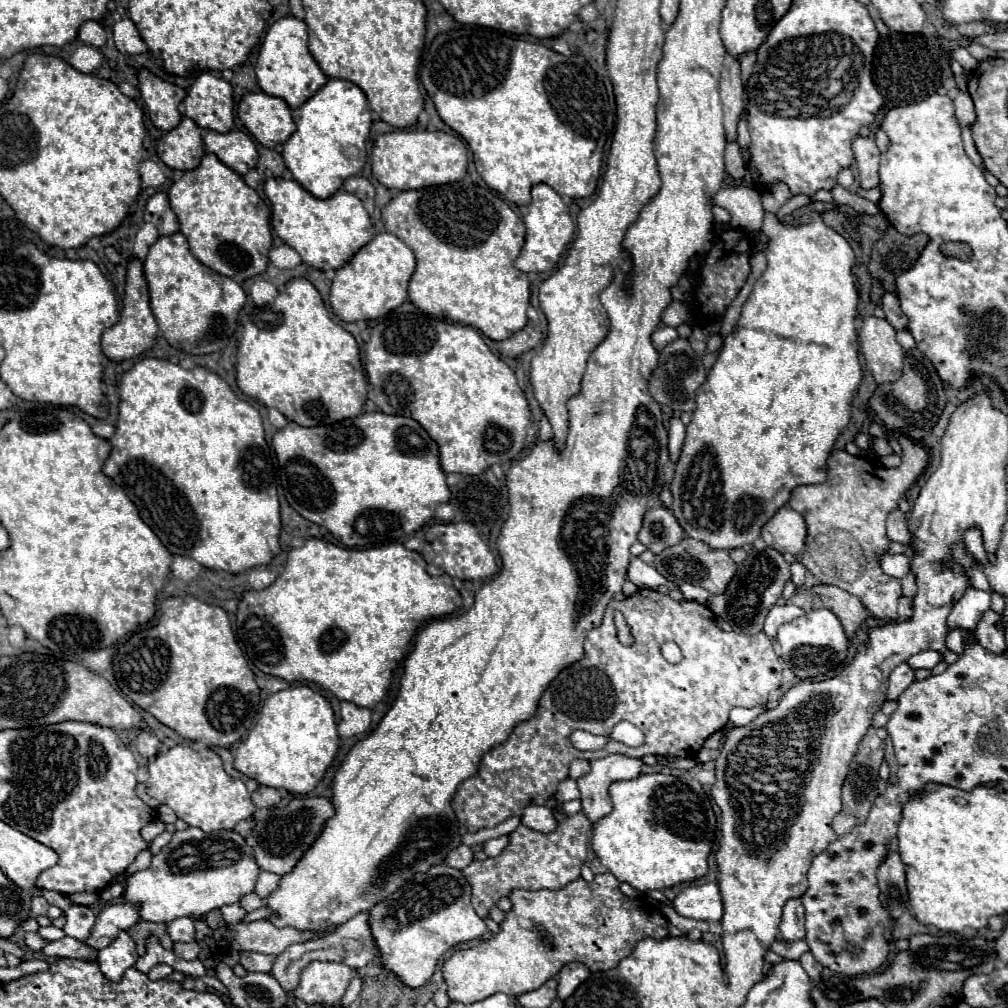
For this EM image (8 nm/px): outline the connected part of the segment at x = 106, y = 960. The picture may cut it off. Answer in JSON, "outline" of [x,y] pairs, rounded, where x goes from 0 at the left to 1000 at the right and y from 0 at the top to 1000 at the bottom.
{"outline":[[[119,925],[117,931],[97,944],[97,956],[105,972],[119,972],[123,962],[131,960],[135,954],[135,938],[125,925]]]}

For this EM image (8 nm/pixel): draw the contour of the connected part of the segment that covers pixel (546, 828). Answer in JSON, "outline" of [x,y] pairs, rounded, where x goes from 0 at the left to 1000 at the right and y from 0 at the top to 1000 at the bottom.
{"outline":[[[528,798],[528,800],[520,802],[516,813],[520,819],[524,819],[526,823],[532,823],[532,825],[548,825],[552,821],[552,813],[544,800]]]}

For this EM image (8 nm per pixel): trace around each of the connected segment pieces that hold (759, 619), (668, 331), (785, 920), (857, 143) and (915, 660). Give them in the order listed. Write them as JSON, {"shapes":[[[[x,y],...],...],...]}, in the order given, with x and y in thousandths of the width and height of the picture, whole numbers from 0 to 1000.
{"shapes":[[[[744,544],[740,556],[732,562],[728,573],[716,589],[704,591],[704,605],[720,615],[728,627],[752,629],[756,627],[762,605],[776,591],[776,583],[784,573],[784,560],[768,544]]],[[[658,322],[655,327],[649,329],[647,337],[649,337],[649,343],[655,347],[655,345],[659,345],[662,341],[671,337],[673,334],[674,332],[671,325]]],[[[784,891],[776,905],[774,925],[780,933],[796,933],[798,931],[798,899],[794,891]]],[[[849,135],[845,141],[845,149],[849,155],[849,163],[853,169],[853,183],[855,187],[869,187],[871,183],[871,163],[873,163],[873,149],[863,135]]],[[[919,645],[919,647],[913,647],[909,651],[905,651],[901,655],[901,659],[905,659],[905,663],[927,663],[931,659],[931,655],[935,655],[935,649],[933,647],[927,647],[927,645]]]]}

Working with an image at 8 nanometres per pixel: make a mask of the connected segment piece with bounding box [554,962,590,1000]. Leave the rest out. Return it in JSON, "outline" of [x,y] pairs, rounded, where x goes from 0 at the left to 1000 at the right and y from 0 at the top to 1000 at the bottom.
{"outline":[[[571,954],[556,960],[556,964],[550,968],[554,992],[562,992],[573,980],[573,976],[579,974],[583,968],[585,968],[583,960],[579,960],[577,956],[571,956]]]}

